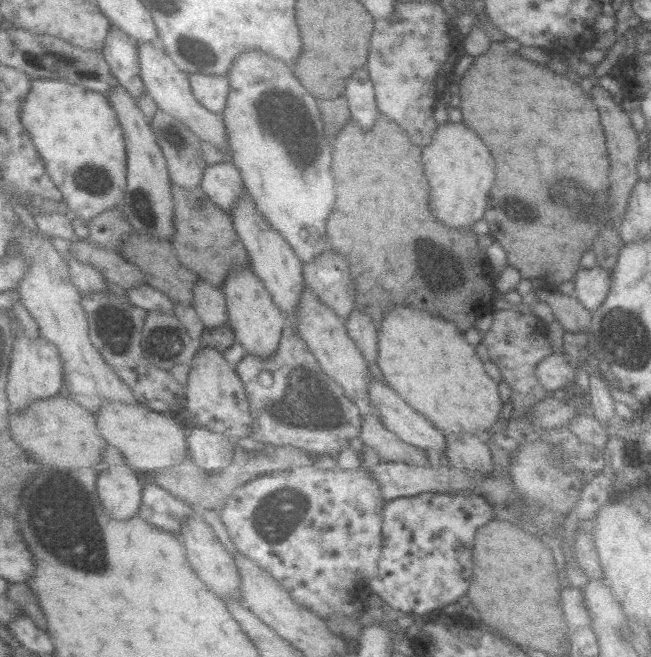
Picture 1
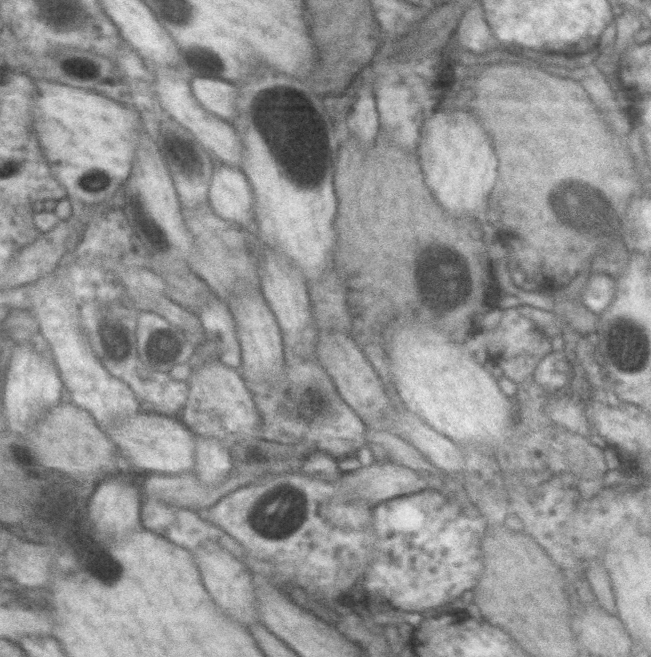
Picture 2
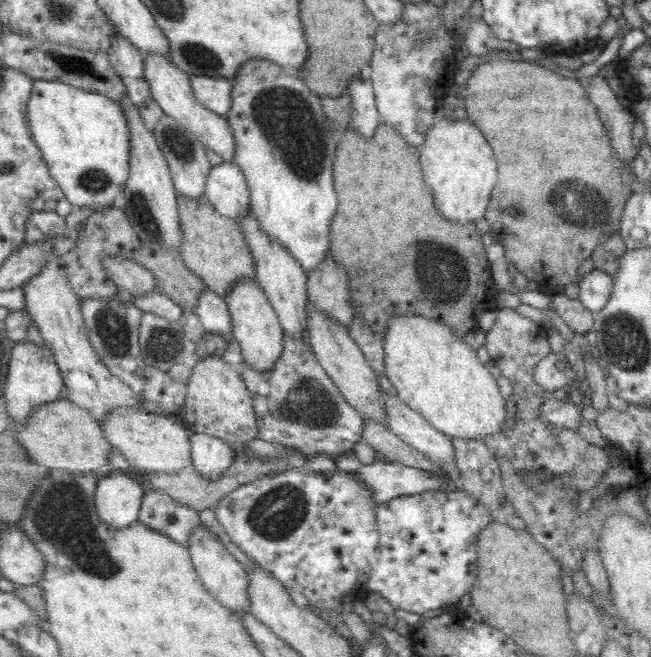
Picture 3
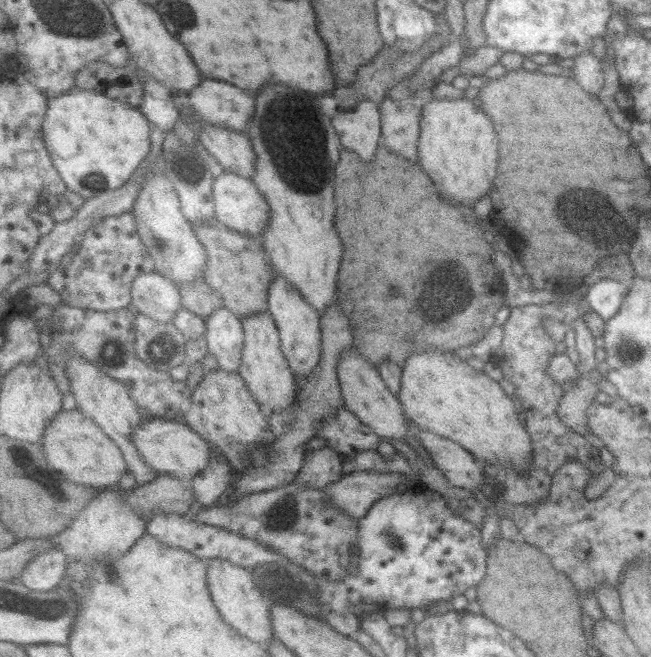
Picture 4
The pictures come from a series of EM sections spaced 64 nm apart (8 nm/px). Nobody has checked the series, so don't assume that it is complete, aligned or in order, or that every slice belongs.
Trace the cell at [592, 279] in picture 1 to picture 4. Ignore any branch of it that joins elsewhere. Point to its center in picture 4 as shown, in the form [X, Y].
[604, 297]

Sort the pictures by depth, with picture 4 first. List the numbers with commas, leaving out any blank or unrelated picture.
4, 2, 3, 1

